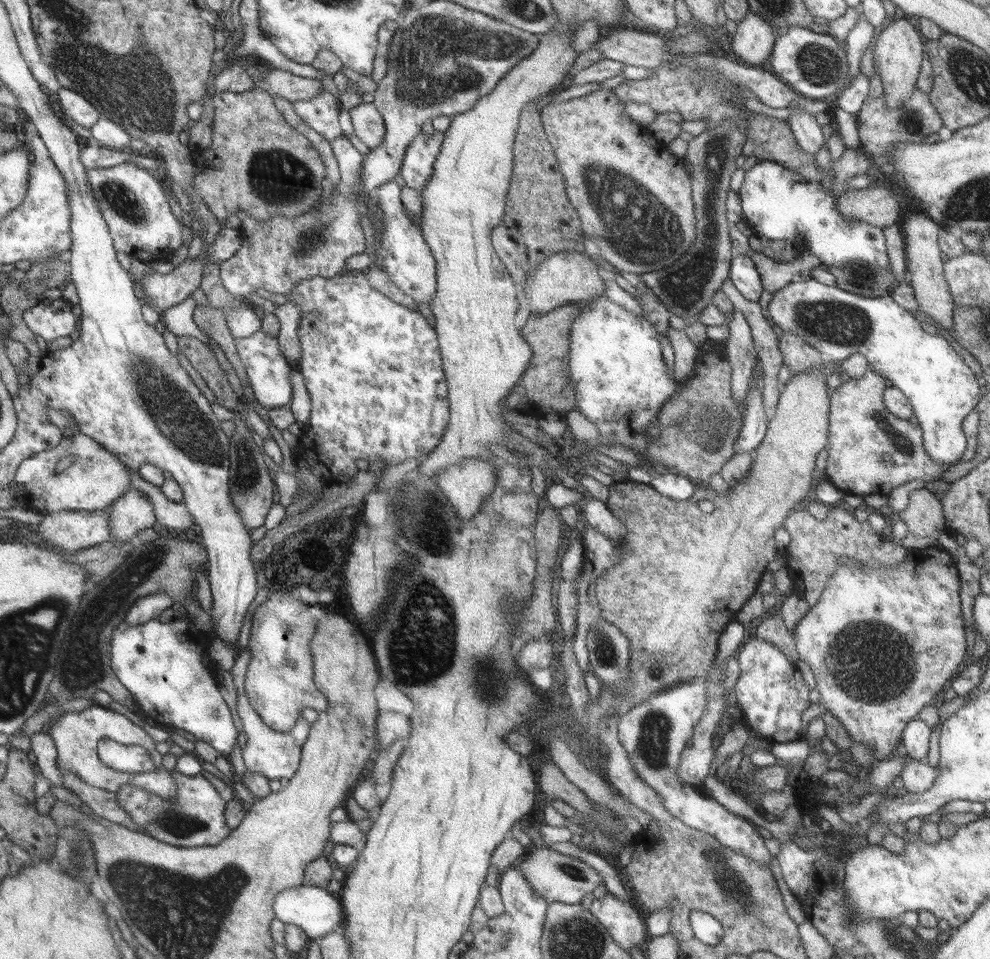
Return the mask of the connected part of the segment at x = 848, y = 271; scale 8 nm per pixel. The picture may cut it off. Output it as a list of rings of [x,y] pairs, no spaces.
[[[864,262],[828,267],[829,272],[834,274],[837,287],[856,295],[866,296],[866,298],[891,294],[890,288],[898,284],[892,271],[870,266]]]

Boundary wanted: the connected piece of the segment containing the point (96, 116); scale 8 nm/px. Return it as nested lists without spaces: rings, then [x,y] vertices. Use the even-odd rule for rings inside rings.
[[[61,86],[53,96],[63,112],[67,114],[68,120],[84,132],[92,128],[102,117],[97,107],[77,91]]]

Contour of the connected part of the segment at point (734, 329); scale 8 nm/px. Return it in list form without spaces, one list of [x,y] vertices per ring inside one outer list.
[[[734,309],[729,317],[728,340],[724,343],[725,358],[729,367],[732,368],[733,398],[745,400],[757,353],[754,349],[751,329],[746,323],[744,314]]]

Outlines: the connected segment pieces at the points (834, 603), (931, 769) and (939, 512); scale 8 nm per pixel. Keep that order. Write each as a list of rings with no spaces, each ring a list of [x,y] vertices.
[[[942,546],[909,549],[904,562],[899,562],[895,566],[887,566],[887,568],[869,568],[867,564],[862,563],[862,568],[857,569],[852,563],[847,565],[838,564],[834,568],[834,575],[827,580],[820,600],[810,607],[806,616],[793,628],[792,633],[799,658],[810,666],[815,676],[817,682],[815,689],[820,694],[819,703],[843,724],[853,742],[860,742],[860,744],[865,744],[874,750],[876,761],[888,759],[888,756],[896,750],[900,738],[903,738],[906,724],[909,724],[912,718],[916,719],[916,716],[924,709],[926,704],[931,704],[932,700],[936,698],[936,694],[942,692],[942,684],[951,682],[954,674],[963,665],[962,660],[966,656],[968,646],[964,636],[966,632],[964,631],[963,610],[959,595],[962,585],[960,585],[960,574],[955,564],[950,553]]]
[[[907,757],[899,777],[904,781],[905,792],[924,793],[934,785],[938,775],[940,775],[940,767]]]
[[[928,489],[910,491],[908,506],[899,512],[910,534],[939,540],[945,531],[945,516],[938,496]]]

